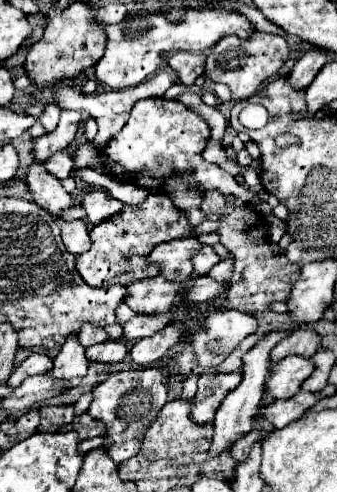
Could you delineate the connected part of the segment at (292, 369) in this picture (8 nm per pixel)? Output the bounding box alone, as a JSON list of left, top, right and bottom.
[266,355,314,399]

